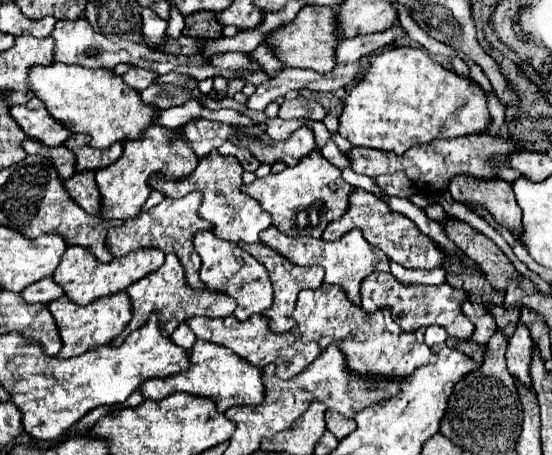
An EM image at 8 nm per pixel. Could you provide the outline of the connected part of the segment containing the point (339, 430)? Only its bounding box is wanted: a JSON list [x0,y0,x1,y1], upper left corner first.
[326,409,356,439]

